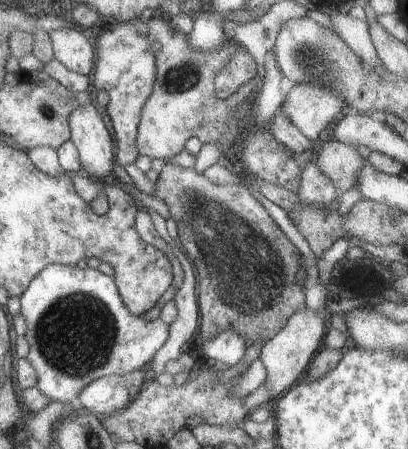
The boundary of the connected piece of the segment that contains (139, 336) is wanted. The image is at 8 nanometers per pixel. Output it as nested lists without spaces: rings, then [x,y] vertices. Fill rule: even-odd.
[[[61,264],[47,266],[30,281],[19,298],[20,312],[27,324],[25,338],[29,342],[29,353],[26,358],[36,370],[35,387],[46,398],[50,398],[50,402],[74,404],[82,389],[98,378],[147,370],[156,352],[166,344],[170,336],[168,324],[162,319],[156,318],[147,322],[143,316],[132,314],[124,306],[115,278],[91,267],[81,269]]]

